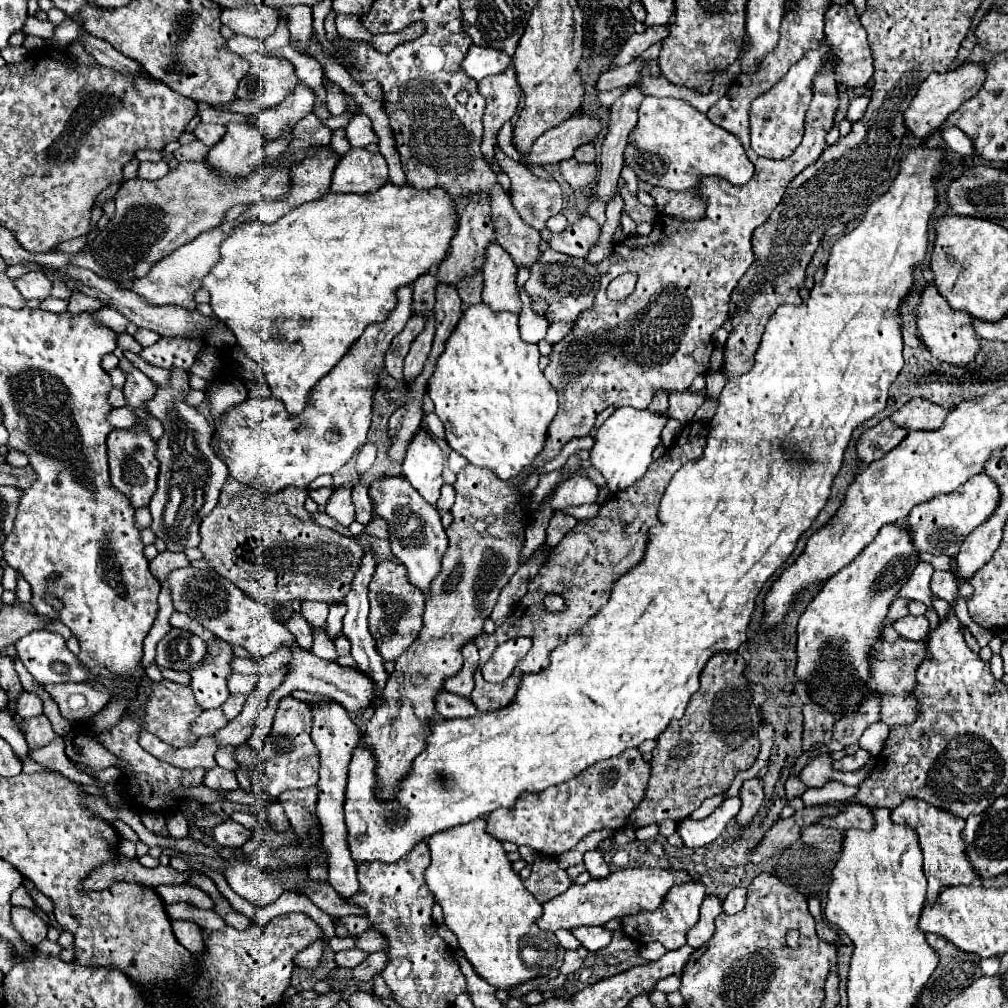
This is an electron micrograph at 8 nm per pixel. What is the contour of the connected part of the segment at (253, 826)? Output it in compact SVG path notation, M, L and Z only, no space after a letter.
M233 813L231 815L231 819L233 821L237 821L237 823L241 823L241 825L245 825L247 829L251 829L253 833L257 833L259 831L259 821L251 815L251 813Z

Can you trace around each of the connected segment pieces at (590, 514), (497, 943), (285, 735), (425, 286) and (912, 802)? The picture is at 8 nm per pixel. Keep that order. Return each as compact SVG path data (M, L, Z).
M591 503L591 505L581 505L581 507L567 507L563 511L577 517L579 521L587 521L587 519L593 519L593 517L599 515L599 505Z
M485 819L439 831L427 839L431 865L425 883L443 907L445 925L457 935L459 947L487 983L511 989L527 979L559 969L565 949L552 932L539 931L535 919L541 917L541 903L529 893L493 835L485 835Z
M291 695L279 701L273 729L263 739L261 749L261 785L271 797L279 797L285 789L303 789L317 783L319 763L317 749L311 741L312 713L308 703L297 701Z
M431 273L419 275L413 283L413 311L415 313L431 313L435 305L435 277Z
M905 799L901 805L893 809L893 821L895 823L907 823L919 833L919 843L923 851L923 871L927 877L927 901L933 903L937 899L937 893L947 885L971 885L977 875L971 867L971 863L965 857L965 843L961 839L961 829L965 827L965 821L961 817L955 817L949 811L941 811L939 807L933 807L919 799Z

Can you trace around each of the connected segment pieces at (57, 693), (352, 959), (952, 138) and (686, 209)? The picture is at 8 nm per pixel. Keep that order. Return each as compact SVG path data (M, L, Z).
M61 683L61 685L47 685L45 687L55 703L59 705L61 715L71 721L87 721L95 713L99 713L111 699L107 687L101 683Z
M347 949L347 951L339 951L335 953L335 963L337 967L345 967L345 969L351 969L351 967L357 967L361 961L367 959L367 953L361 951L361 949Z
M945 127L945 129L941 129L941 137L943 137L943 143L947 147L951 147L953 151L957 151L961 155L971 155L973 153L973 143L961 129Z
M653 187L651 197L657 201L657 209L667 215L675 215L679 219L701 219L705 213L703 201L697 197L697 191L667 191L661 187Z

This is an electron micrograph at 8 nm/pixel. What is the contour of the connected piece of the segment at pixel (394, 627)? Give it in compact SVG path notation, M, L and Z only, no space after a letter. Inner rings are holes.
M385 561L377 565L373 579L369 583L369 603L369 631L377 643L377 651L383 659L395 661L419 635L425 595L419 587L413 587L409 583L405 567Z

